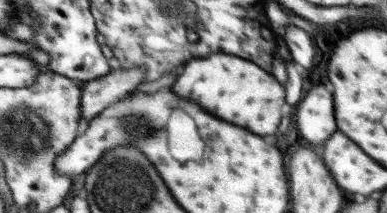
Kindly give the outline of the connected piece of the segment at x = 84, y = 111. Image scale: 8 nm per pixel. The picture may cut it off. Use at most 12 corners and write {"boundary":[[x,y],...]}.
{"boundary":[[145,68],[113,70],[87,82],[83,122],[122,100],[146,79]]}

